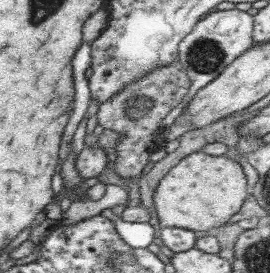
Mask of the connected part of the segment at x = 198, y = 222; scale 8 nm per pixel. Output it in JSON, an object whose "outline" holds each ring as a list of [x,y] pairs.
{"outline":[[[195,152],[169,170],[159,181],[153,204],[161,226],[203,233],[228,224],[250,196],[247,178],[239,162],[223,156]]]}

